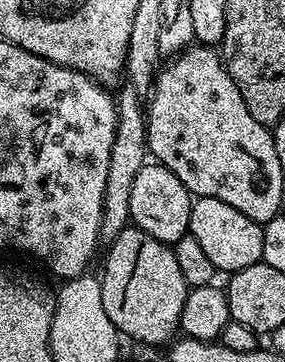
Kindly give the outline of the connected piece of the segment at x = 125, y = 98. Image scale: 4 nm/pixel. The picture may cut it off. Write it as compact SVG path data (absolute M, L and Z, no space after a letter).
M129 81L123 83L120 91L116 93L117 131L114 134L112 155L109 158L108 182L105 185L104 209L101 213L100 233L98 234L99 244L104 247L113 244L119 233L129 226L132 184L148 155L145 110L143 104L140 105L141 94L134 83Z

